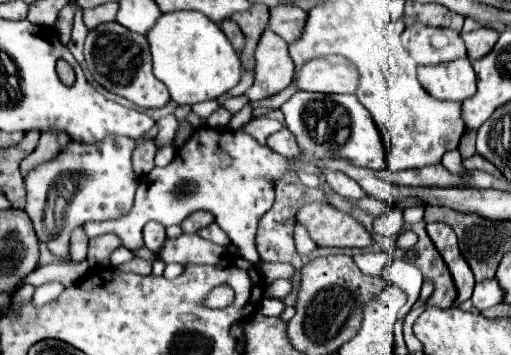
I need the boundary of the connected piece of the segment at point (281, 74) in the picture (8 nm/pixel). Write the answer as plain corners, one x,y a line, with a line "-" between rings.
265,30
255,50
255,82
245,92
249,100
263,100
279,94
291,84
295,66
287,50
287,42
275,32

